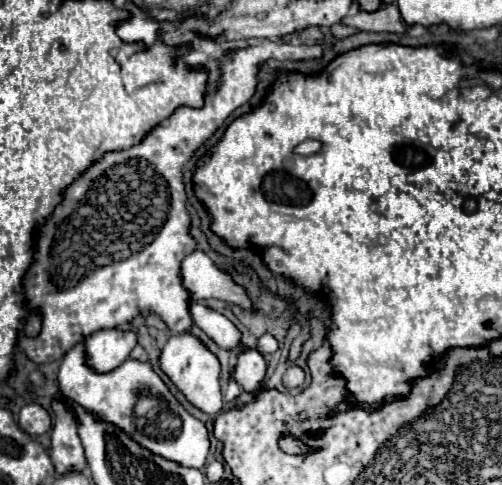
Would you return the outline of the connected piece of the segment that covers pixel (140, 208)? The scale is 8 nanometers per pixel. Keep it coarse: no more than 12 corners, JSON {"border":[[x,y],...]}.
{"border":[[252,38],[204,108],[66,190],[24,278],[58,360],[156,312],[192,326],[180,264],[196,250],[182,166],[270,58],[322,48]]}

